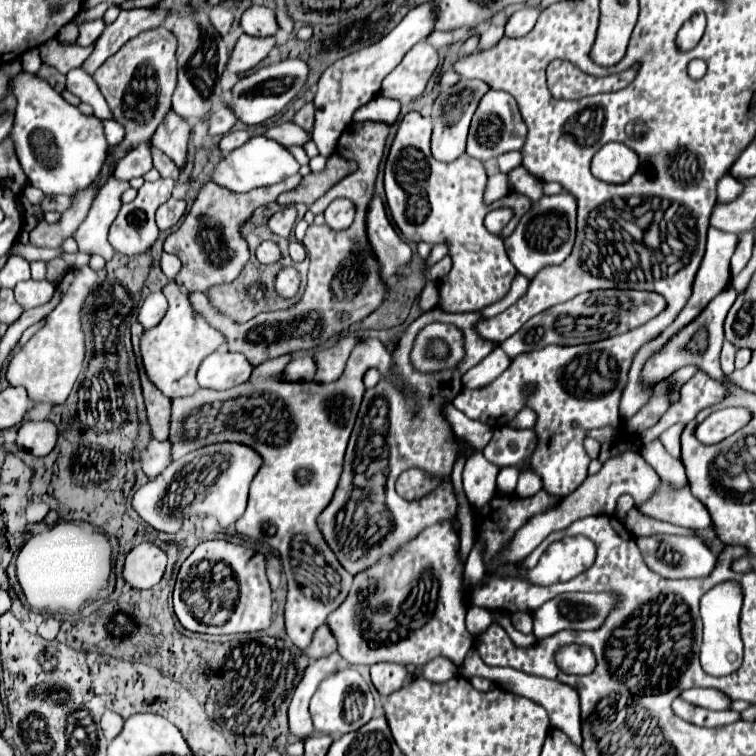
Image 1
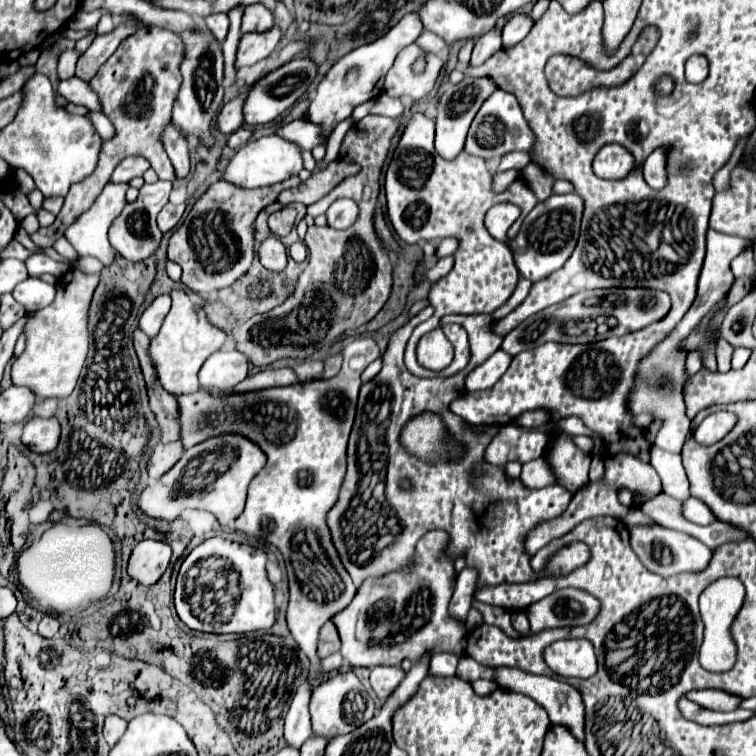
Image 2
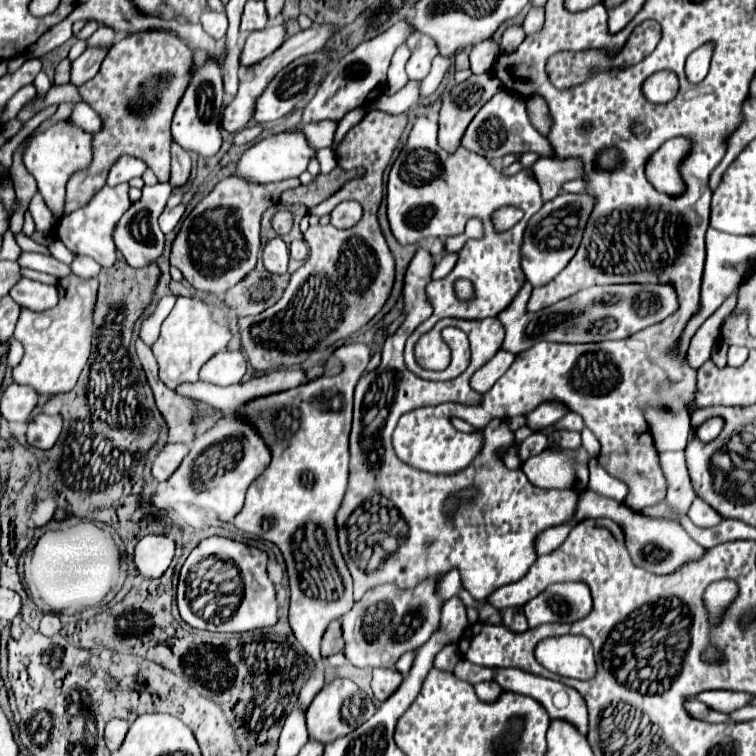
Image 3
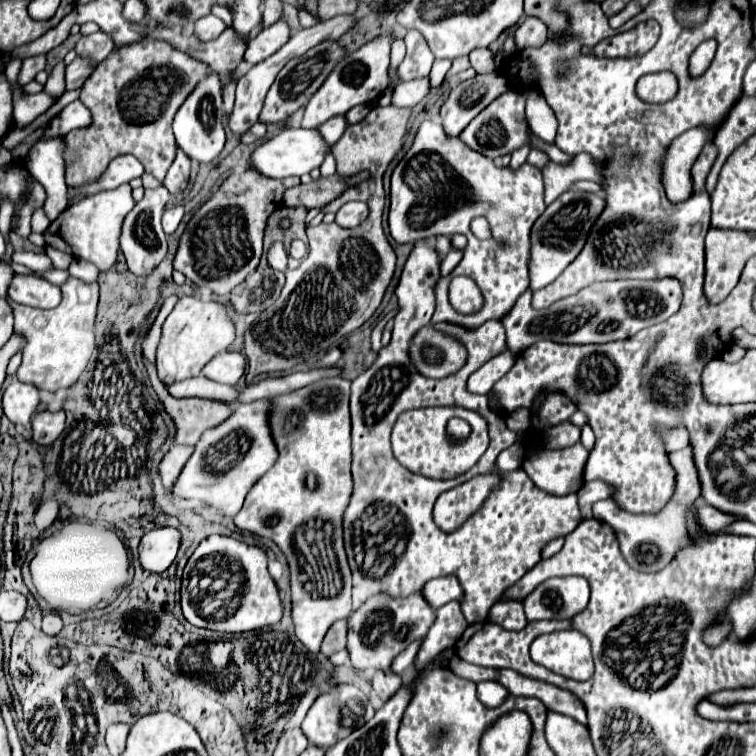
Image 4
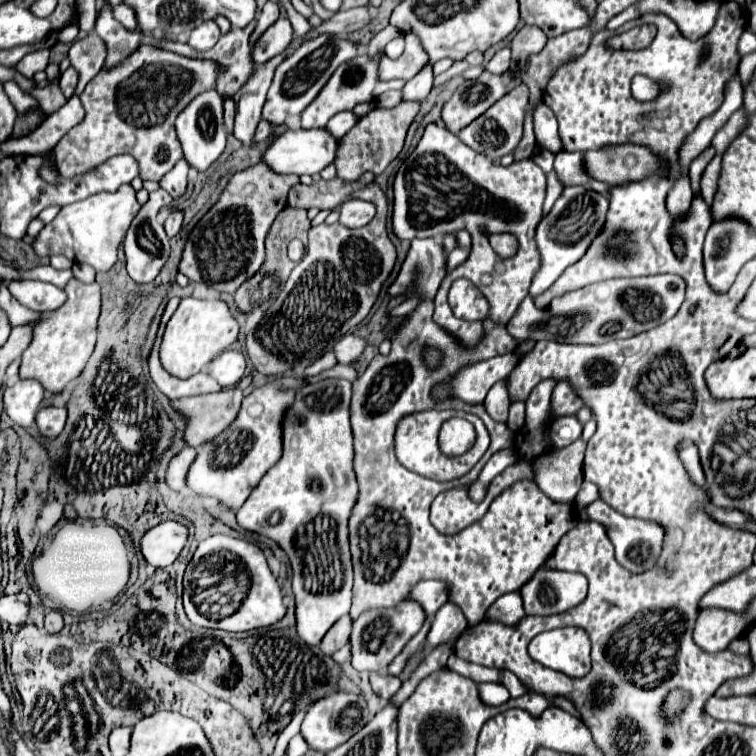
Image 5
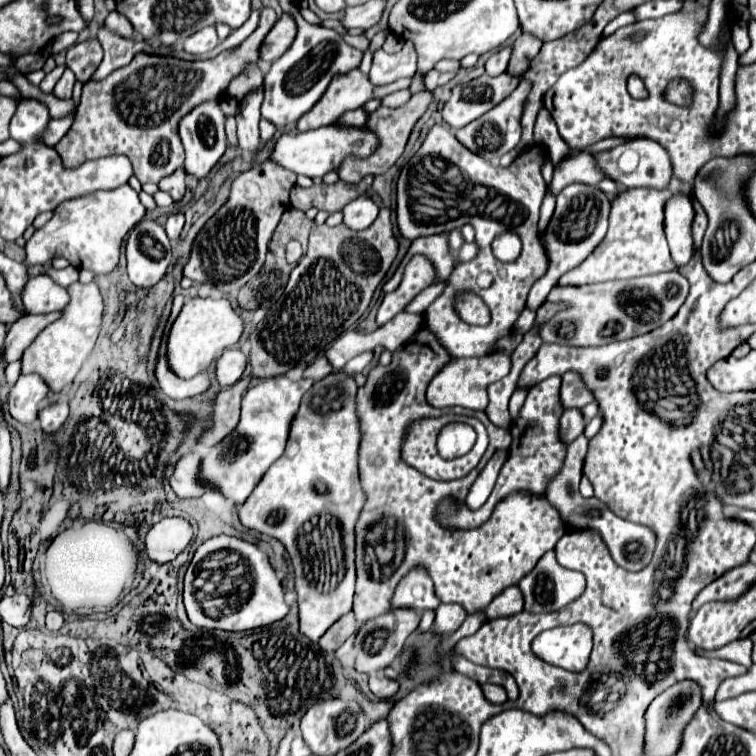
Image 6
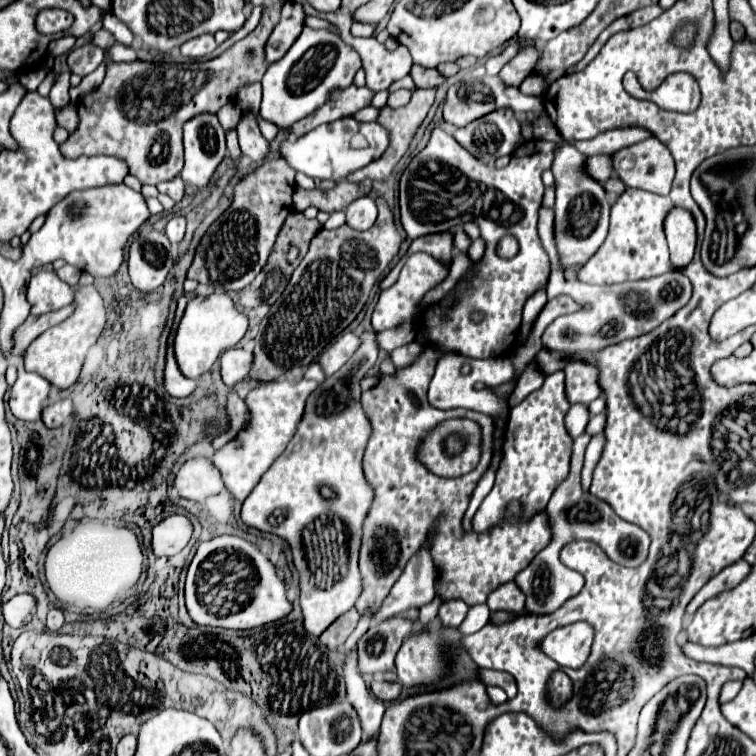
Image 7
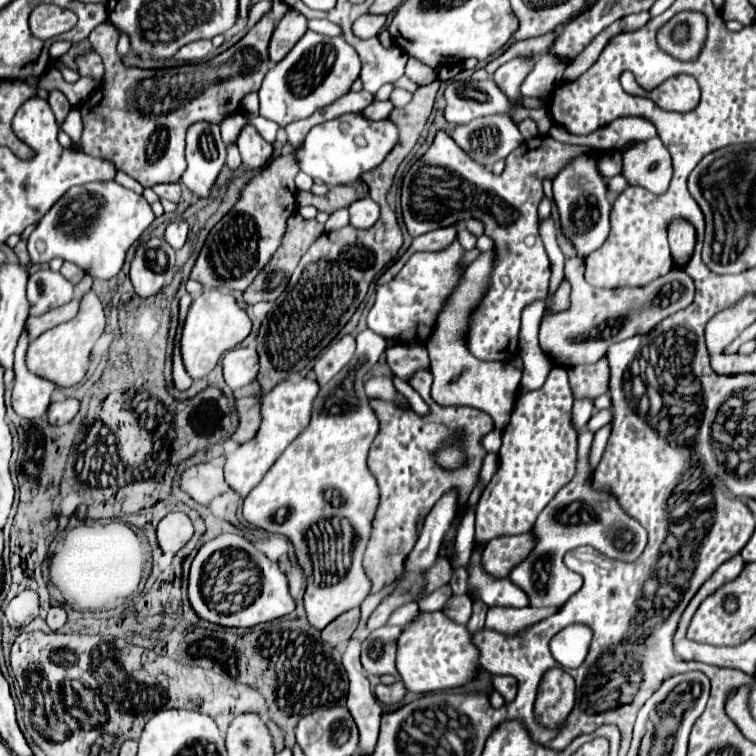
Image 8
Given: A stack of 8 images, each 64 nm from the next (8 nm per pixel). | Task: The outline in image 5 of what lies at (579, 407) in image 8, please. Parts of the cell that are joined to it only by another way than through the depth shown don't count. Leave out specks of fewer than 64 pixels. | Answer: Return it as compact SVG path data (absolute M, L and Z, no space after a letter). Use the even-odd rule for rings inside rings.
M562 416L552 422L550 438L552 438L554 448L562 448L562 446L572 444L574 440L580 438L580 434L582 434L582 424L578 422L576 416Z

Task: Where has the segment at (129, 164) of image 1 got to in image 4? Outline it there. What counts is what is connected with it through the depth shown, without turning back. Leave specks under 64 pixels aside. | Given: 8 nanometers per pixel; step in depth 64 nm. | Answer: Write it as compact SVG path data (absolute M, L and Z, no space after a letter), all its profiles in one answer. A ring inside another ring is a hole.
M130 154L118 156L112 160L112 164L108 164L104 174L100 178L96 178L94 182L88 182L80 188L68 188L68 200L74 200L76 196L86 198L86 196L92 196L92 194L102 192L102 190L114 190L124 182L140 178L142 172L144 172L144 168L142 168L140 160L136 160Z

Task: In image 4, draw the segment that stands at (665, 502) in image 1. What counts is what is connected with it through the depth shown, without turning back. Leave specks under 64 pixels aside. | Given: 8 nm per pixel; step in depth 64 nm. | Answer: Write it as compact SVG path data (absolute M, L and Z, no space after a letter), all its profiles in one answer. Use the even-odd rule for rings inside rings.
M698 504L696 514L698 514L698 524L704 530L720 530L720 528L726 528L728 524L732 524L734 520L738 520L736 516L726 514L726 512L722 512L714 506L708 506L708 504Z

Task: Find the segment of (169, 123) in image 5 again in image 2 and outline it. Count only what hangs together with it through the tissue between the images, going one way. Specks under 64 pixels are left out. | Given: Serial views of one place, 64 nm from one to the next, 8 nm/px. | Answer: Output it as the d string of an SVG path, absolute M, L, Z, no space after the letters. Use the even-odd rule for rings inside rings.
M142 26L132 36L128 36L124 44L120 44L116 52L102 64L98 74L90 80L90 88L100 98L102 112L116 128L114 138L102 140L96 170L88 178L70 186L64 198L64 208L56 216L56 222L48 228L40 228L32 236L32 240L38 246L44 248L52 246L60 236L64 236L64 228L76 216L80 216L80 212L86 212L92 206L96 196L108 184L116 164L126 156L144 156L150 162L150 166L156 170L160 180L176 180L174 168L164 150L164 144L160 142L162 140L160 136L164 134L172 118L172 106L182 86L182 74L180 74L182 58L184 58L184 44L178 34L156 26L150 28Z

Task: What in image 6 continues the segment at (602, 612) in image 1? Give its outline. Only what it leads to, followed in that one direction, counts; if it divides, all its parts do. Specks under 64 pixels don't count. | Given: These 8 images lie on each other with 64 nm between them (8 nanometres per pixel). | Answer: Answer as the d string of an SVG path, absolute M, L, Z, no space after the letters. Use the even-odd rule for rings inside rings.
M555 551L545 553L536 566L520 580L518 588L524 594L524 610L526 612L556 612L576 600L586 588L585 576L578 571L568 570L559 565L556 560ZM545 575L545 576L540 576Z

